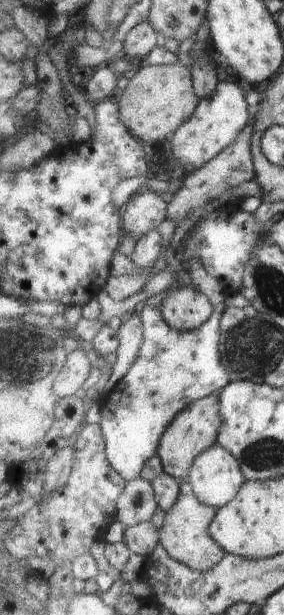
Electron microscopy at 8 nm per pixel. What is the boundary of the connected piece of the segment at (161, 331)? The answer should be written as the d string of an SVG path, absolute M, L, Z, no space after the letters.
M148 299L145 300L146 308L141 314L146 325L147 343L144 343L140 357L134 363L130 373L101 401L104 413L100 419L100 425L108 443L108 460L128 483L143 477L148 461L159 455L164 435L168 429L171 429L172 423L180 413L200 399L208 399L215 393L220 394L233 381L223 361L223 316L228 309L226 305L218 306L212 319L204 327L194 331L180 331L168 325L163 315L162 305L159 307L148 305L147 301Z

